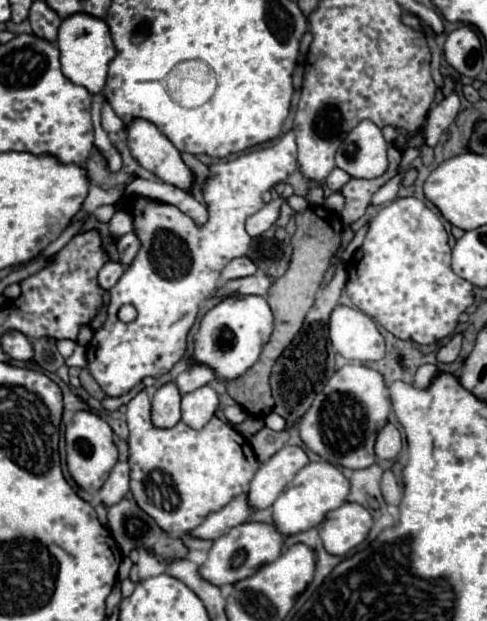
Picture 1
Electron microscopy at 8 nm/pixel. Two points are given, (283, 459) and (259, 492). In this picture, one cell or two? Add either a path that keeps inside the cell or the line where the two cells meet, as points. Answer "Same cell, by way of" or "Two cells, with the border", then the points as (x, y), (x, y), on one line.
Same cell, by way of (271, 473), (257, 487)

